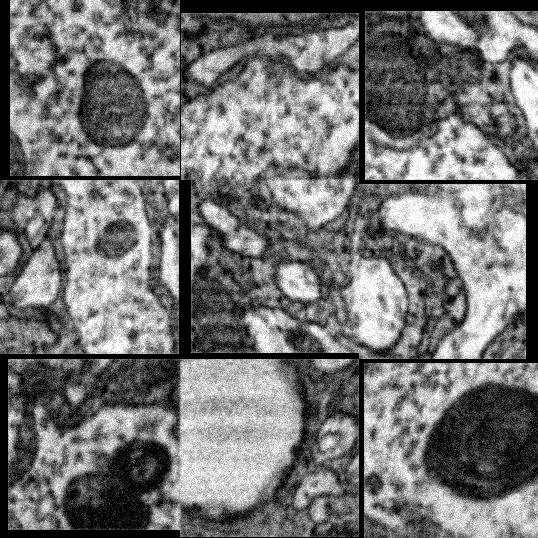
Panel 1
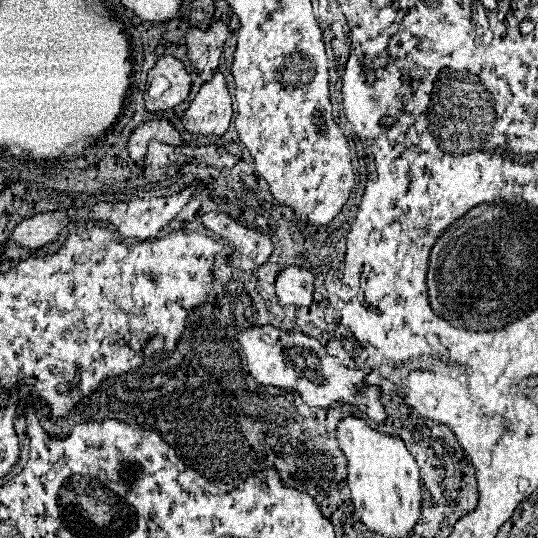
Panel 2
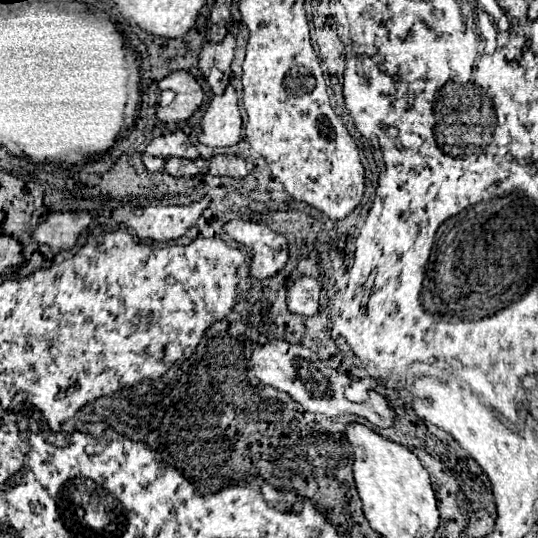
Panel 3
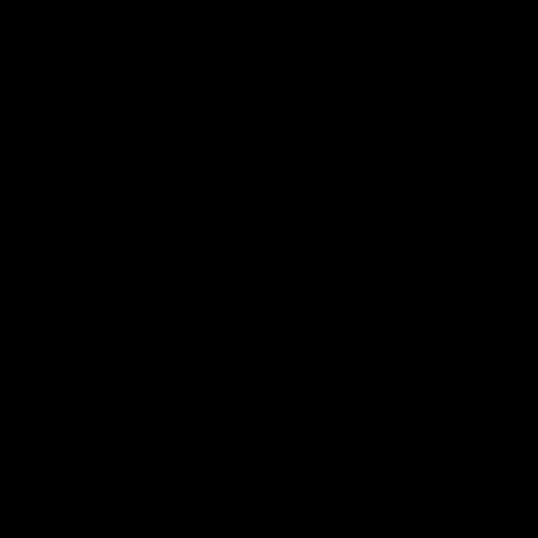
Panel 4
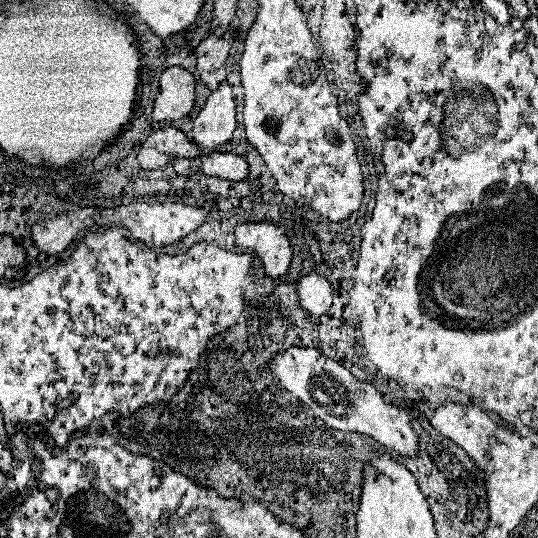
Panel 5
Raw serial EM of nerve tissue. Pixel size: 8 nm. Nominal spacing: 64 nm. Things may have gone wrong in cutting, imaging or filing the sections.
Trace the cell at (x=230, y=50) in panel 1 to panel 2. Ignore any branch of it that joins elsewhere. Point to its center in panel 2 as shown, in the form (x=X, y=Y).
(x=42, y=229)

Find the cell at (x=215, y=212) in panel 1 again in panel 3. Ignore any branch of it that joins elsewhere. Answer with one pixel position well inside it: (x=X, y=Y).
(x=270, y=251)

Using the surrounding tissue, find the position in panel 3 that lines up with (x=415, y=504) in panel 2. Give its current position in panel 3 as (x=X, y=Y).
(x=426, y=507)

